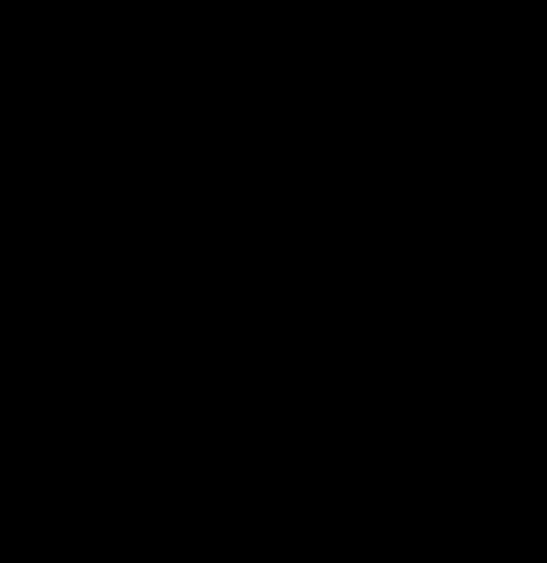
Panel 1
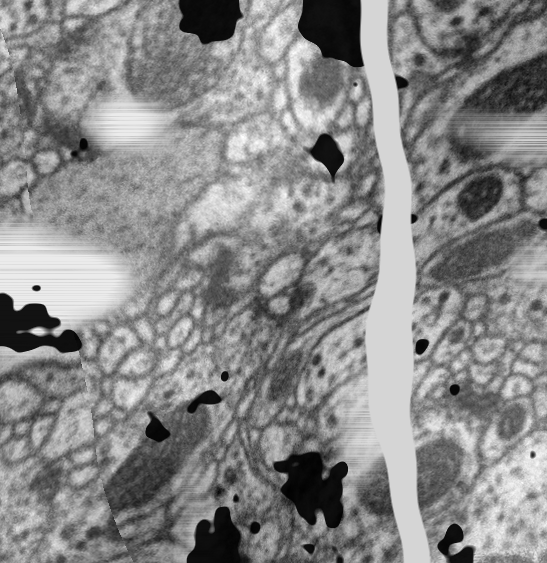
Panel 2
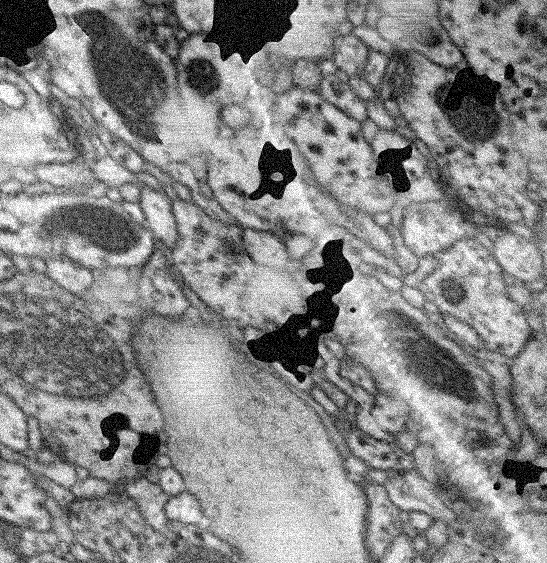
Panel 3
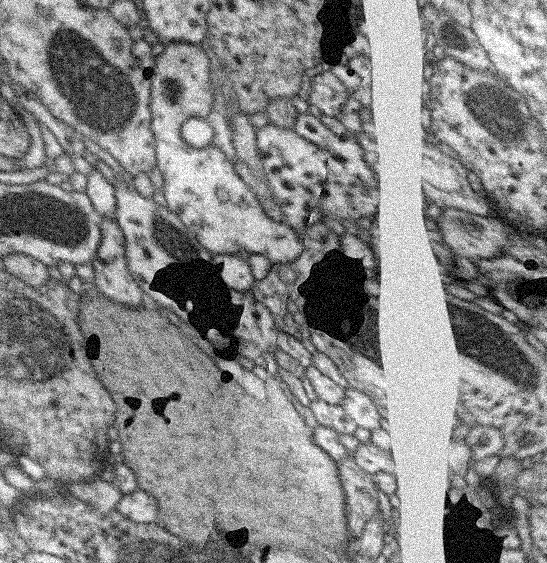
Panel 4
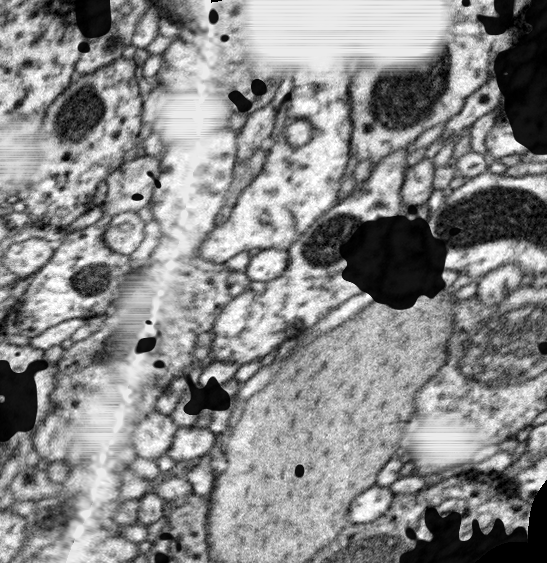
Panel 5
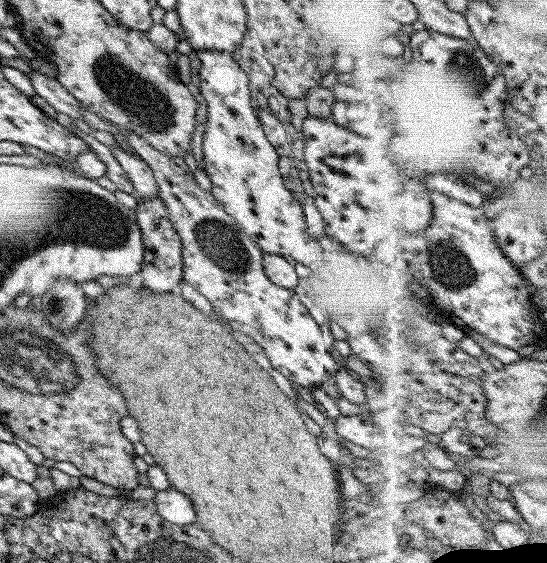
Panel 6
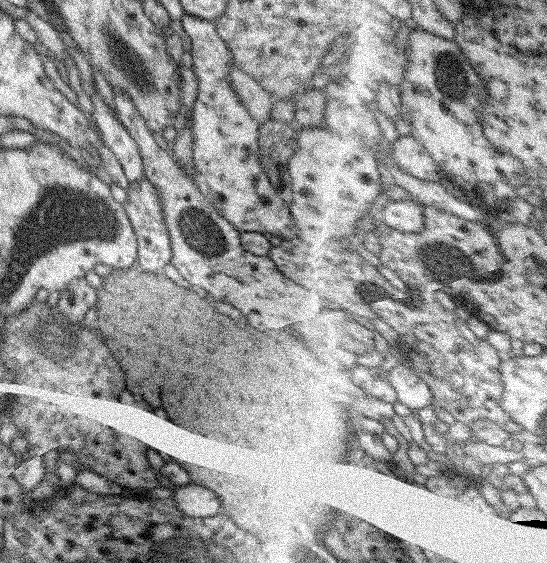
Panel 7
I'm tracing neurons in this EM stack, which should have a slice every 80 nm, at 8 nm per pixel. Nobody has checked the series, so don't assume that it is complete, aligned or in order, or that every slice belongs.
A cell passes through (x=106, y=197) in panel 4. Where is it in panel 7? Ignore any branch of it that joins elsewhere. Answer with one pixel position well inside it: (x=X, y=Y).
(x=114, y=135)

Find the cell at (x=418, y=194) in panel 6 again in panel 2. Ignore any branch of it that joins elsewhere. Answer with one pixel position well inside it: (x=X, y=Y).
(x=279, y=448)

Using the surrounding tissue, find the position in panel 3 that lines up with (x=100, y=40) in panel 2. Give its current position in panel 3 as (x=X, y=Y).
(x=53, y=419)

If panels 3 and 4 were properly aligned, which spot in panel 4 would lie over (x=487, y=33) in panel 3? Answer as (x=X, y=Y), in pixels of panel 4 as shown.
(x=517, y=42)

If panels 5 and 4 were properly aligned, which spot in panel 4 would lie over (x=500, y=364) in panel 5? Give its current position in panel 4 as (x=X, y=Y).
(x=22, y=349)

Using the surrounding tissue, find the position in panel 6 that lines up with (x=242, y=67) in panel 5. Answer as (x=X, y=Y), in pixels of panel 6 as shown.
(x=295, y=55)

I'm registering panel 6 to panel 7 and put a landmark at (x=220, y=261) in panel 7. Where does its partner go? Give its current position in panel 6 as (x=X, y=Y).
(x=241, y=281)

